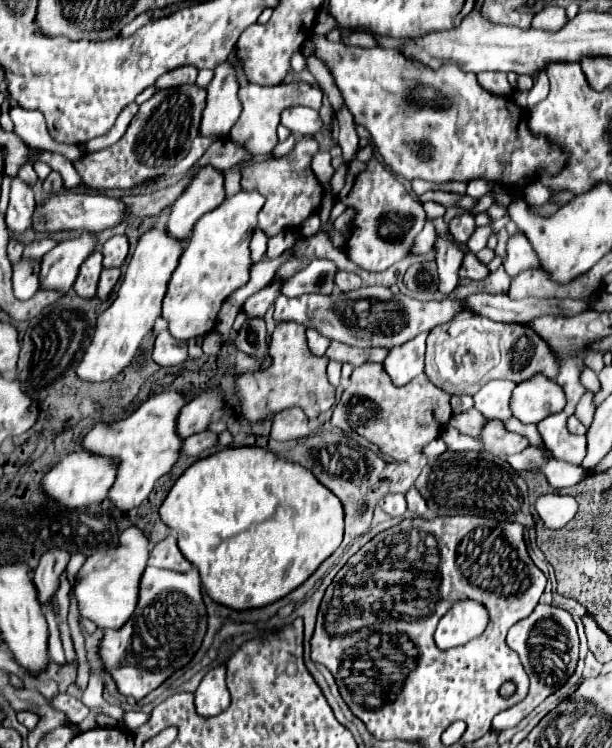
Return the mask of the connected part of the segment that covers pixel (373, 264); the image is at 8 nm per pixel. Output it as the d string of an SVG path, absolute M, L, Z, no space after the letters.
M377 159L365 163L357 175L349 175L349 183L345 189L341 189L337 199L357 211L345 249L355 265L365 271L381 273L411 255L415 237L425 225L425 211L421 203L411 193L407 193L395 175L387 171Z

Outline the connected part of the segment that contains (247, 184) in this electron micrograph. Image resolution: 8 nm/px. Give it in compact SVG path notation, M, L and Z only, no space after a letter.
M303 137L295 143L295 147L281 159L271 159L271 163L259 163L259 167L245 167L241 177L241 187L245 191L259 191L267 203L259 213L259 229L267 233L267 237L277 235L287 227L299 227L307 217L311 217L321 205L323 187L311 173L311 157L317 151L317 141L313 137Z

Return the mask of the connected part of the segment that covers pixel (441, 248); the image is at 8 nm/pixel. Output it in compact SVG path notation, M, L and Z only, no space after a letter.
M443 237L437 239L435 251L437 251L438 288L442 293L449 294L457 287L457 279L459 279L457 273L463 261L463 253L457 245L445 241Z

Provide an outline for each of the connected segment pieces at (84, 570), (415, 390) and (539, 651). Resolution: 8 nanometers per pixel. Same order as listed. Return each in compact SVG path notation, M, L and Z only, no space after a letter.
M129 527L121 533L119 545L107 551L97 551L81 567L75 583L75 597L79 601L79 613L91 619L99 629L117 629L133 615L139 599L139 579L145 571L151 551L149 539L137 527Z
M365 363L363 367L353 369L351 385L335 405L331 425L345 433L353 431L361 435L369 443L377 445L383 455L389 455L395 461L405 461L443 433L451 419L449 399L451 395L429 383L425 375L413 379L405 387L395 387L381 363Z
M537 605L535 611L525 617L523 621L515 623L509 629L507 635L507 645L519 655L521 665L525 673L529 675L529 693L523 701L517 705L509 707L507 711L501 711L493 719L493 729L503 731L509 727L515 727L521 719L525 719L543 699L547 699L551 693L555 693L561 685L567 683L567 677L575 673L577 659L579 659L579 635L577 635L577 625L573 617L555 605Z

